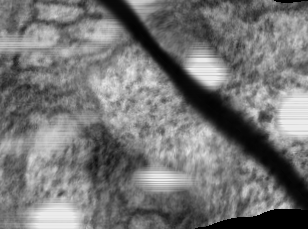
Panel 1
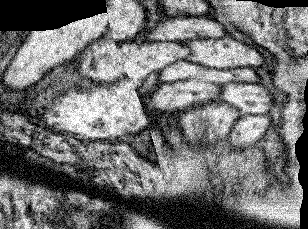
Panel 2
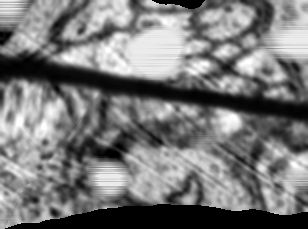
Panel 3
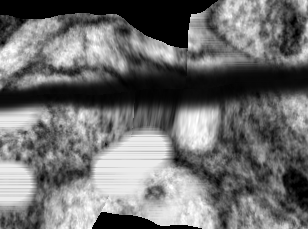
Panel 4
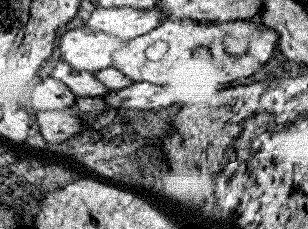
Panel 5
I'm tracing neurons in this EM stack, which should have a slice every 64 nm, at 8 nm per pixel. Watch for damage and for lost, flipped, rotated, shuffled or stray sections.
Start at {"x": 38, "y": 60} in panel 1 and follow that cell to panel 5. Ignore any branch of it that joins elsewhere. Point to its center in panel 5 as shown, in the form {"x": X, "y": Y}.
{"x": 55, "y": 126}

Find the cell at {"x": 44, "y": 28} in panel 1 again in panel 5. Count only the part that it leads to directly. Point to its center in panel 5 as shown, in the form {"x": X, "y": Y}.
{"x": 51, "y": 95}

